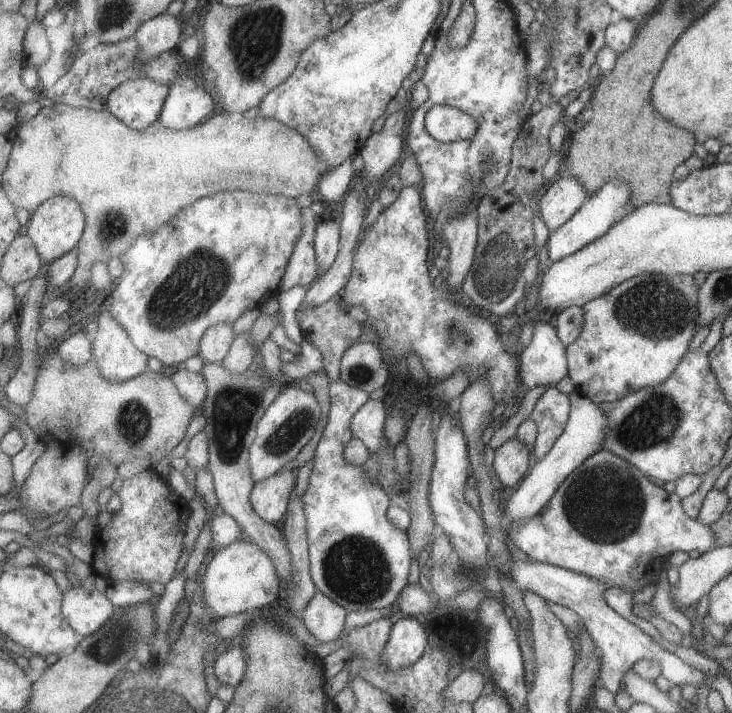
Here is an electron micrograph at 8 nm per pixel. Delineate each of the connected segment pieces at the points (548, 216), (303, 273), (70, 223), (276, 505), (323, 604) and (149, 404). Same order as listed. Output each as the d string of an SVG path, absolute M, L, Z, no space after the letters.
M561 172L559 180L545 186L545 193L539 200L539 214L548 232L557 230L567 222L583 202L587 200L587 190L573 175Z
M323 200L313 202L311 208L301 207L303 210L303 232L293 250L291 262L287 272L281 280L279 292L291 290L295 286L310 287L320 276L319 264L316 263L316 234L319 222L323 220L328 204Z
M57 195L43 202L34 213L30 214L29 219L27 234L37 246L46 265L69 254L73 248L78 248L87 225L86 212L82 203L76 198L65 195Z
M283 470L254 485L250 501L255 512L267 522L281 522L287 516L290 500L294 497L295 484L296 470Z
M321 591L310 600L301 615L304 626L320 643L337 640L343 629L346 610Z
M57 349L43 356L35 396L25 410L29 426L46 446L45 452L32 466L19 498L29 515L36 518L59 514L71 506L79 507L85 486L98 477L102 467L113 465L118 468L121 463L135 458L147 457L153 463L163 460L181 444L191 420L198 414L195 406L182 397L172 377L149 368L145 374L125 382L111 382L101 374L93 360L83 366L73 366L61 358Z

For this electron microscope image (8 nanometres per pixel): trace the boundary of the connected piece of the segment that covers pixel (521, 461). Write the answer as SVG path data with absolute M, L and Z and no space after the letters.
M515 438L508 439L494 450L492 467L503 486L515 488L531 463L531 449Z

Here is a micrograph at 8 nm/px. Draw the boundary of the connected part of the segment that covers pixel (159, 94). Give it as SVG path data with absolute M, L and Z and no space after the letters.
M136 78L118 86L108 98L110 111L127 126L145 130L158 124L170 86L150 78Z

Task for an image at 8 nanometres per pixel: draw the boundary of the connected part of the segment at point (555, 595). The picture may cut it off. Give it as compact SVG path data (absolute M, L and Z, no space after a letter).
M533 559L527 560L527 562L511 560L511 570L507 572L507 576L515 582L517 590L521 590L523 593L529 590L549 603L569 608L583 620L583 626L593 639L598 655L601 656L599 658L601 668L599 668L597 683L605 690L615 694L620 687L620 676L631 669L633 663L641 658L658 664L660 674L665 680L668 680L670 685L693 684L696 687L703 686L703 684L709 685L707 676L701 670L685 664L681 658L669 653L665 648L661 648L651 636L647 636L645 631L611 609L603 600L603 592L607 590L605 582L601 584L599 580L593 580L591 576L583 576L579 572L571 572L571 570Z

